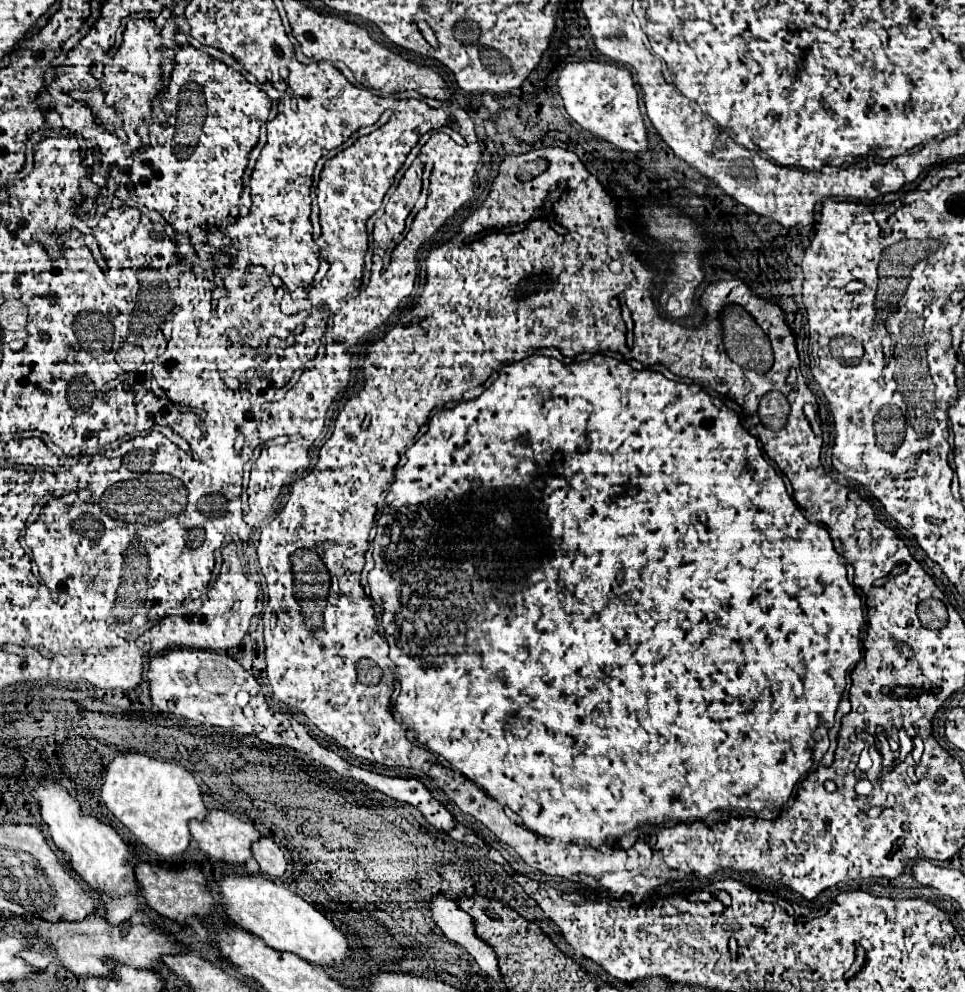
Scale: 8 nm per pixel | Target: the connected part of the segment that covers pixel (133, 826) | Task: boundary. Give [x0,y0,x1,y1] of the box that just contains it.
[101,754,207,856]

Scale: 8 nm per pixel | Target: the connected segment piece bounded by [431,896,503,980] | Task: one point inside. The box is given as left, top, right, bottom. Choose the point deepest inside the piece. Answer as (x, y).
(458, 926)

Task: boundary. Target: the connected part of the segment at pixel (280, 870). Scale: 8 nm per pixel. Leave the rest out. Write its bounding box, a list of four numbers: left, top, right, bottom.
[253,838,285,878]

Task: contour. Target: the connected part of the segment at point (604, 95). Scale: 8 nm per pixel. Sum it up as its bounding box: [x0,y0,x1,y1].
[559,62,649,154]

